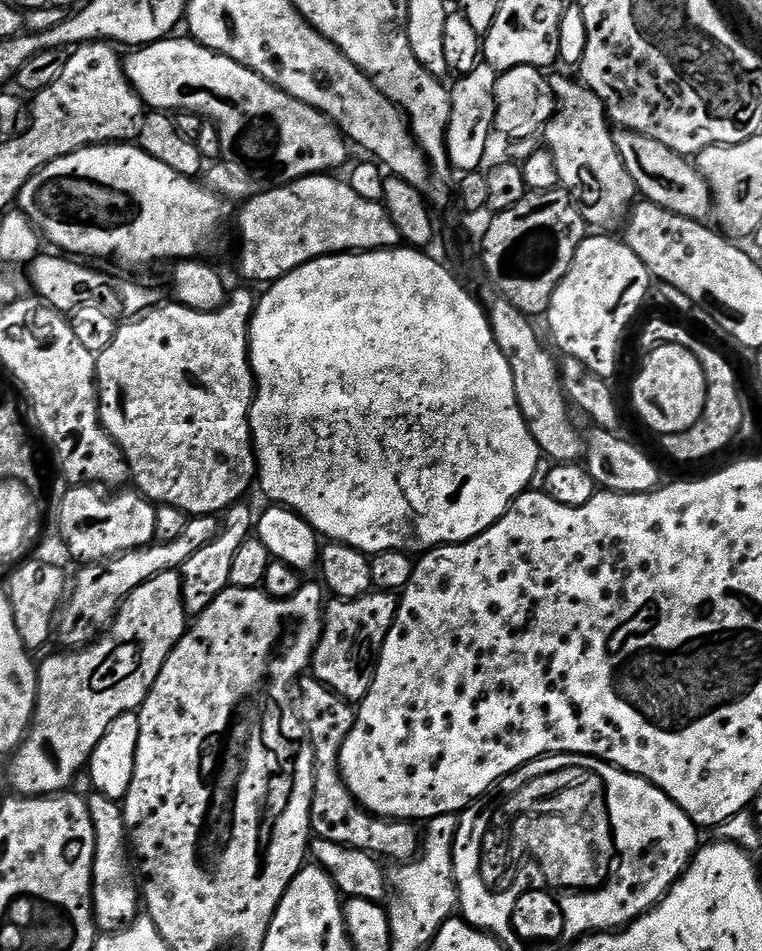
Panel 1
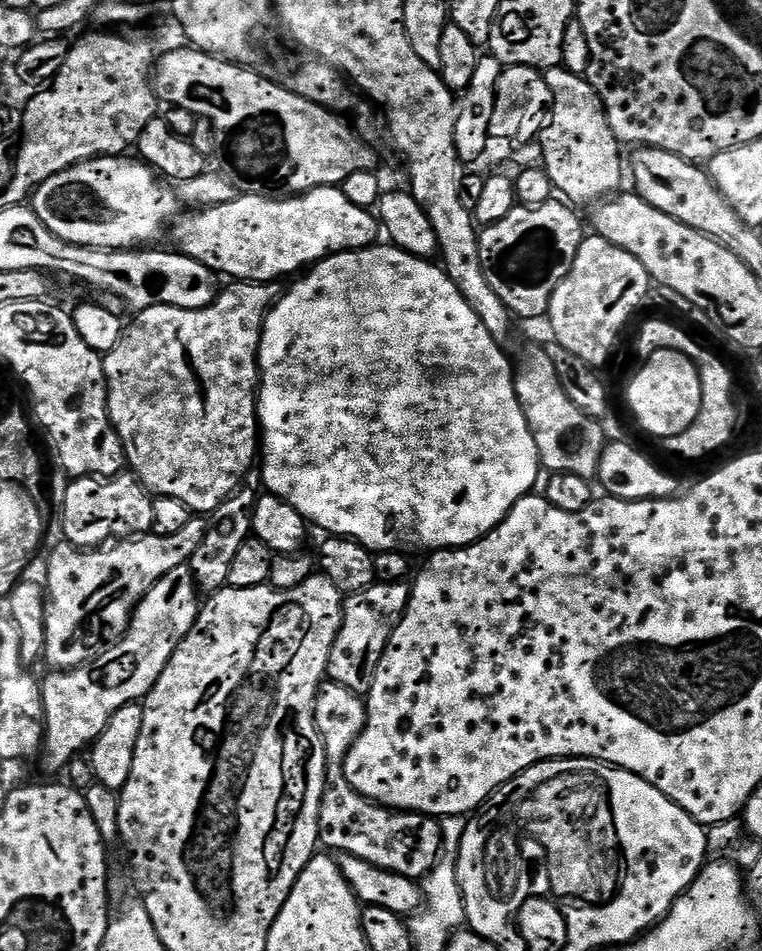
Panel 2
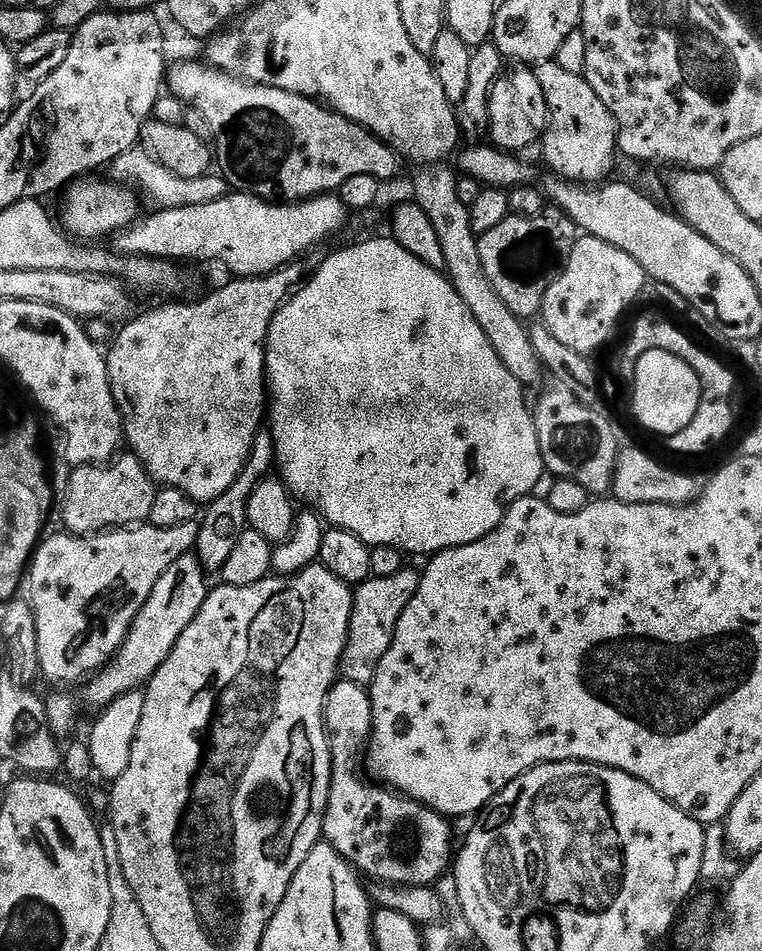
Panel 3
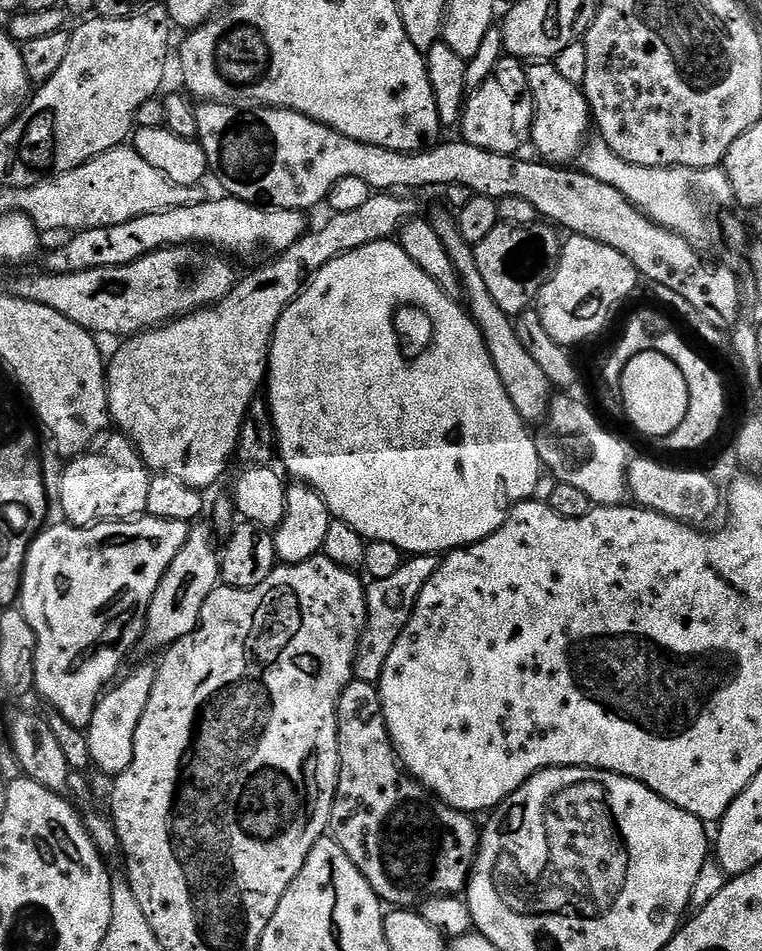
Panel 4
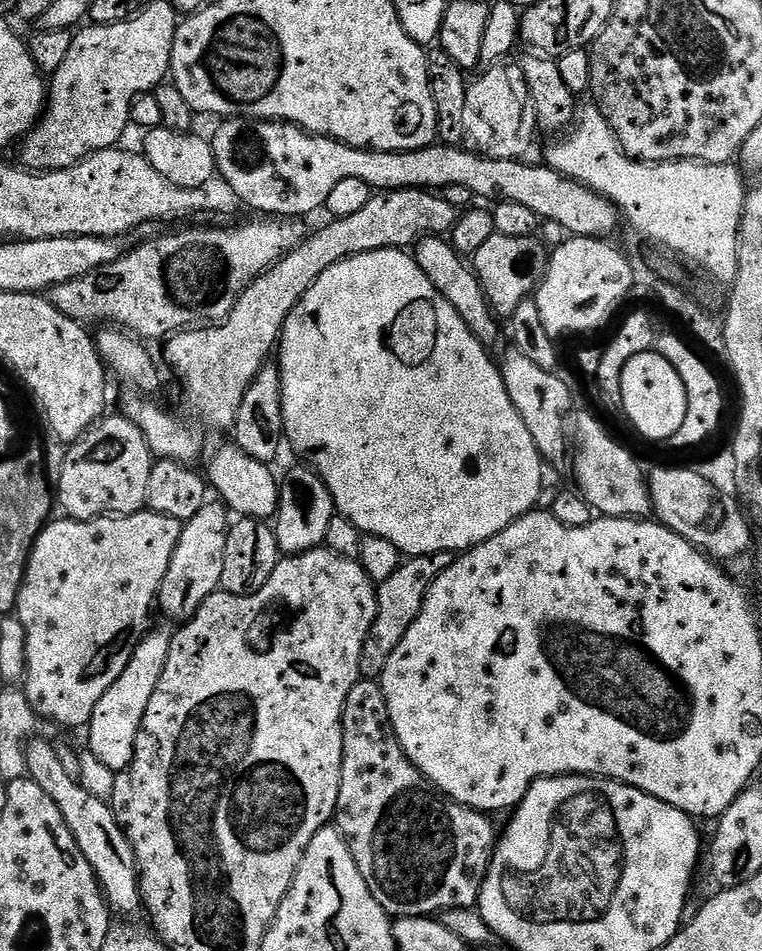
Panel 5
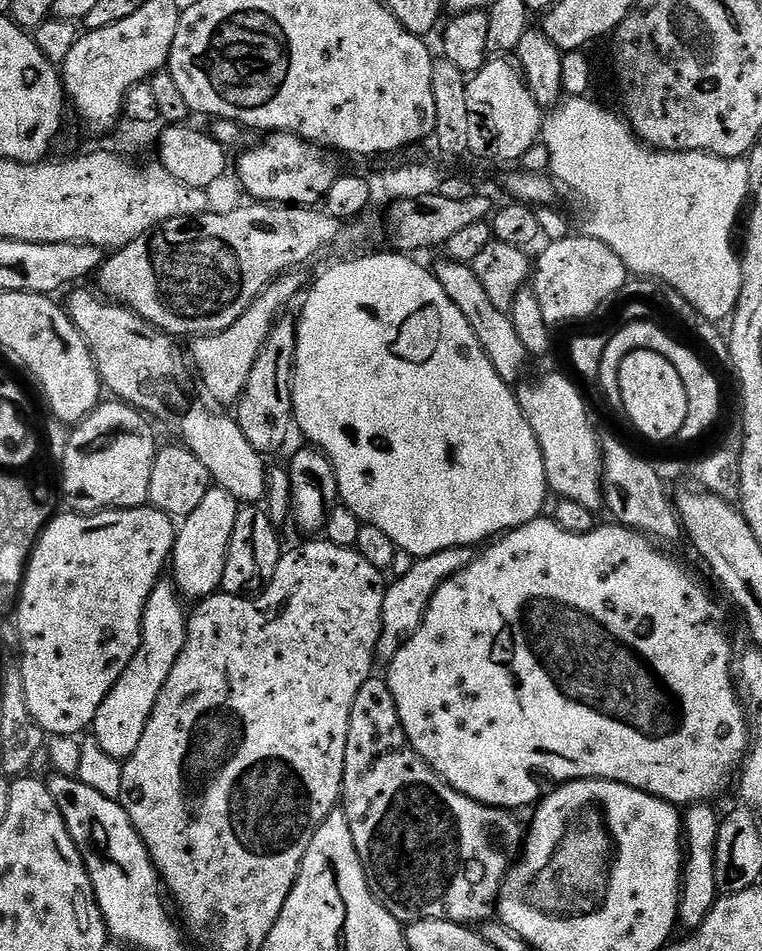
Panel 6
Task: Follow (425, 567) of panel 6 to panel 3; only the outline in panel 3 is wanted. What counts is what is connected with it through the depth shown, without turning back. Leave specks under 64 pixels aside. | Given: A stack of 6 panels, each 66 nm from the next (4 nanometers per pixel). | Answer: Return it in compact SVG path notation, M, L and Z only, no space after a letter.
M405 566L390 578L373 576L355 589L348 641L340 659L339 675L343 679L355 684L372 685L382 658L386 658L386 650L390 650L390 642L394 642L398 618L402 618L402 610L406 610L410 598L414 598L420 578L421 573L417 569L415 572L412 566Z

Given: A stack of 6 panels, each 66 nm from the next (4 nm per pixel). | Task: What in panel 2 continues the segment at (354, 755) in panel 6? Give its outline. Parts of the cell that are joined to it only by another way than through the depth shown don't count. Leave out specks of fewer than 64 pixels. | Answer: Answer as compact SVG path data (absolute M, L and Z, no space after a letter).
M325 679L320 686L320 694L316 698L314 705L316 709L316 725L320 727L320 739L324 741L324 757L326 758L326 778L324 779L324 793L322 794L322 806L318 810L318 826L320 827L320 844L333 853L354 854L356 858L366 858L366 862L374 862L374 866L378 866L382 870L390 870L394 874L402 874L403 876L411 876L413 878L423 878L428 875L428 871L436 864L436 859L440 856L440 826L439 823L431 816L423 816L420 812L397 812L391 808L384 807L383 804L376 804L372 800L366 799L362 794L358 794L354 790L354 786L350 786L350 782L346 782L346 774L344 773L344 763L346 762L346 754L350 750L350 746L354 746L354 742L362 734L362 730L368 721L368 706L365 697L361 693L354 690L346 690L346 686L342 686L338 682Z

